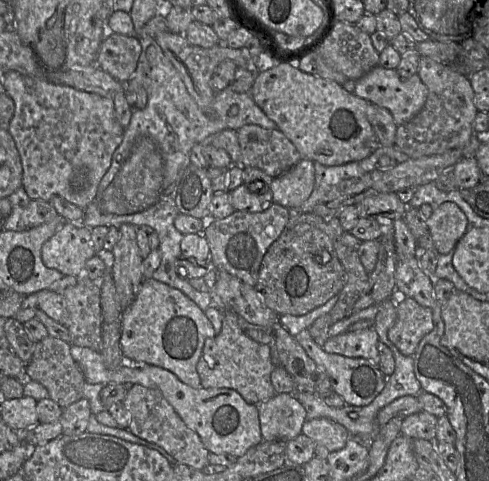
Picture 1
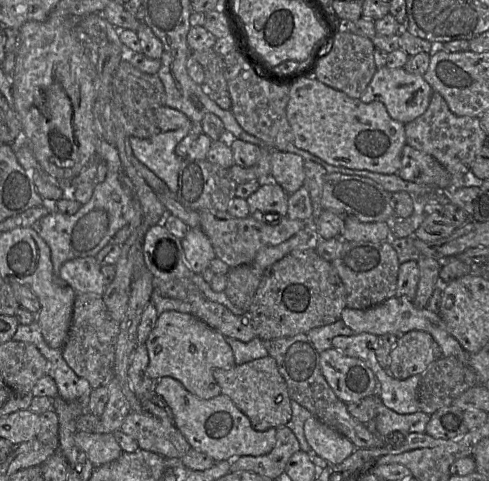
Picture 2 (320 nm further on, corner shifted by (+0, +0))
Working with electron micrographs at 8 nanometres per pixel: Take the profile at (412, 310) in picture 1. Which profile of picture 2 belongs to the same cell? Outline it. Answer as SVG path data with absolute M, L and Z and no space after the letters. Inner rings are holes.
M412 330L397 338L390 352L389 365L386 370L395 379L404 380L414 375L421 376L431 363L442 357L439 345L429 333Z

